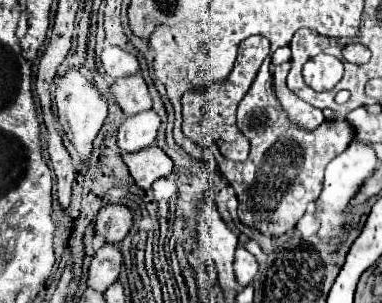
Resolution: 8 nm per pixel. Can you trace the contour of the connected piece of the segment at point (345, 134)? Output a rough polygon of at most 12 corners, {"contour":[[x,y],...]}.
{"contour":[[271,61],[239,103],[251,141],[225,163],[239,221],[295,229],[351,125],[305,131],[273,91]]}

